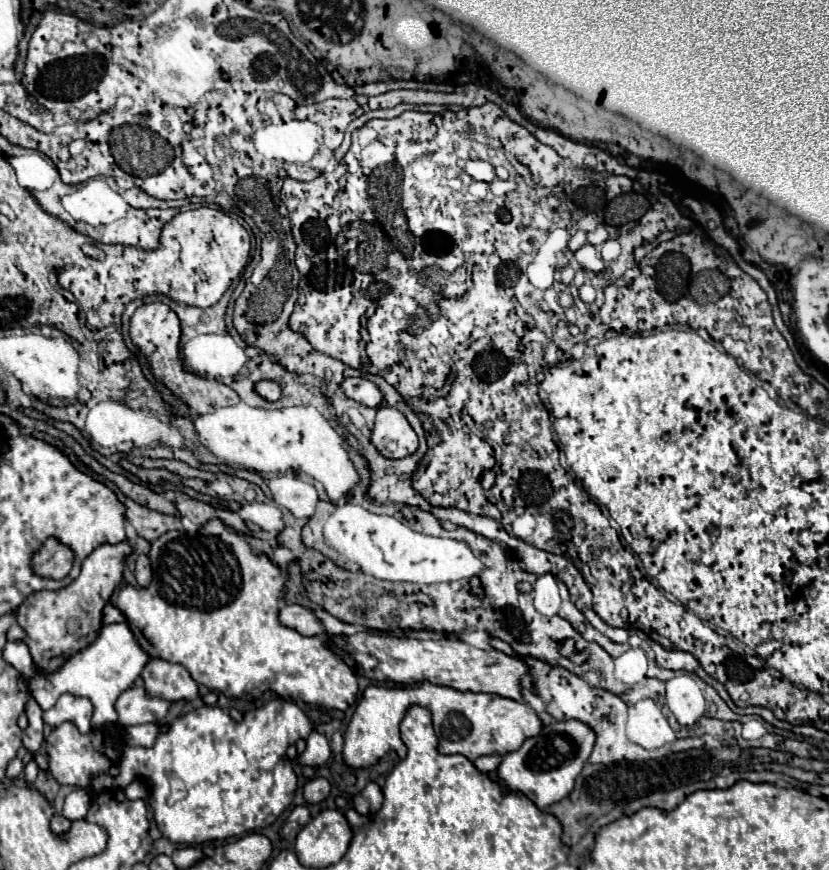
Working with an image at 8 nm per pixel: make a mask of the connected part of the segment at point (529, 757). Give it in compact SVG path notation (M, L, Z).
M573 720L555 722L551 726L543 726L539 736L527 738L519 750L505 754L501 764L497 766L497 776L509 792L521 792L539 810L543 810L563 800L569 794L569 790L573 790L573 782L585 766L591 748L593 730L589 730L589 726Z

